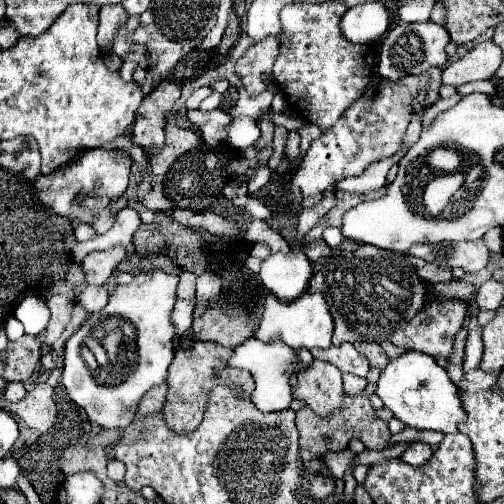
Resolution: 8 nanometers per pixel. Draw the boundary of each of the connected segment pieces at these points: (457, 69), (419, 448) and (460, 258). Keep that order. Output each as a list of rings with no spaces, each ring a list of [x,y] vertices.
[[[491,40],[477,44],[463,58],[455,60],[443,70],[443,84],[461,86],[465,82],[489,80],[499,68],[503,58],[503,50],[495,46]]]
[[[415,442],[411,448],[407,448],[403,454],[401,454],[401,460],[411,464],[411,466],[421,466],[425,464],[429,458],[431,458],[431,446],[425,444],[425,442]]]
[[[483,240],[475,242],[441,242],[441,244],[415,244],[409,254],[425,258],[435,266],[463,268],[465,272],[479,272],[487,266],[491,250]]]

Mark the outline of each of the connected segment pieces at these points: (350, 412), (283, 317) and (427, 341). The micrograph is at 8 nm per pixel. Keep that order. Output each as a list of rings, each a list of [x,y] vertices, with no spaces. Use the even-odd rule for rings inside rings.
[[[369,384],[365,388],[363,394],[359,396],[345,396],[345,406],[341,412],[333,414],[331,418],[319,418],[311,408],[301,408],[297,410],[297,430],[299,430],[299,456],[301,456],[301,462],[305,464],[303,466],[303,480],[301,484],[305,484],[309,480],[311,474],[319,474],[319,476],[327,476],[331,478],[327,466],[323,464],[323,456],[327,452],[339,452],[339,450],[345,450],[349,440],[351,438],[361,438],[363,440],[366,449],[383,450],[387,448],[389,444],[389,438],[391,438],[391,432],[387,428],[387,422],[385,420],[379,420],[375,418],[375,410],[369,402],[369,396],[371,396],[371,390],[375,390],[373,384]]]
[[[317,300],[317,304],[265,304],[261,324],[255,332],[255,338],[263,342],[283,340],[293,350],[329,348],[331,336],[333,336],[333,318],[329,314],[325,300]]]
[[[435,300],[431,304],[425,304],[405,328],[397,330],[391,336],[391,342],[399,348],[417,350],[433,358],[449,358],[453,350],[453,338],[463,326],[465,318],[467,318],[467,304],[463,300]]]

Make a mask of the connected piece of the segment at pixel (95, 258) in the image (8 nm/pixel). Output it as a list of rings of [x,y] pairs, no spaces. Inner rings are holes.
[[[115,246],[109,250],[89,252],[83,260],[83,272],[85,272],[85,284],[101,286],[111,276],[111,272],[117,268],[117,264],[127,256],[125,246]]]

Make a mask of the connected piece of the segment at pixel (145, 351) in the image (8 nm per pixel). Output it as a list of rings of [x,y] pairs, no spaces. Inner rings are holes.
[[[151,270],[137,274],[129,286],[115,286],[107,306],[95,314],[75,332],[65,346],[65,366],[63,366],[63,386],[67,388],[69,398],[79,404],[91,422],[97,422],[101,428],[125,428],[131,424],[135,410],[141,398],[157,384],[167,380],[167,368],[173,360],[173,336],[175,328],[169,320],[173,304],[177,300],[175,288],[179,276],[165,274],[161,270]],[[93,354],[97,366],[89,366],[89,356]]]

